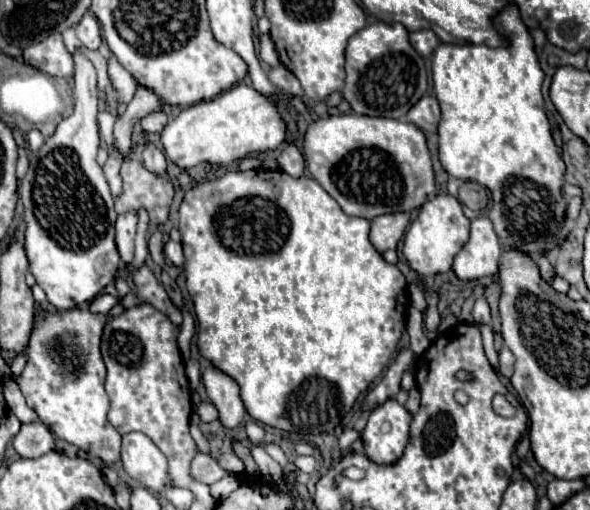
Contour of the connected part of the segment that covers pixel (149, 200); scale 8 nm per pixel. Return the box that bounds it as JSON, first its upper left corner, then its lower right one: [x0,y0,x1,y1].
[116,159,174,227]

